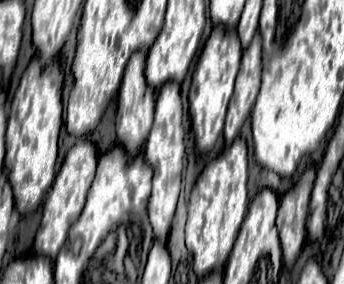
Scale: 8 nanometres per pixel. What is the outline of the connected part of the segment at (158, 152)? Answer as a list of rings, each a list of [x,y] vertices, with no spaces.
[[[165,82],[159,88],[157,102],[155,102],[155,120],[151,126],[151,132],[145,142],[145,160],[153,168],[153,190],[149,198],[149,220],[153,226],[153,234],[159,240],[167,240],[171,218],[175,214],[177,198],[181,192],[181,172],[183,172],[183,122],[181,122],[181,96],[179,96],[179,84],[177,82]]]

